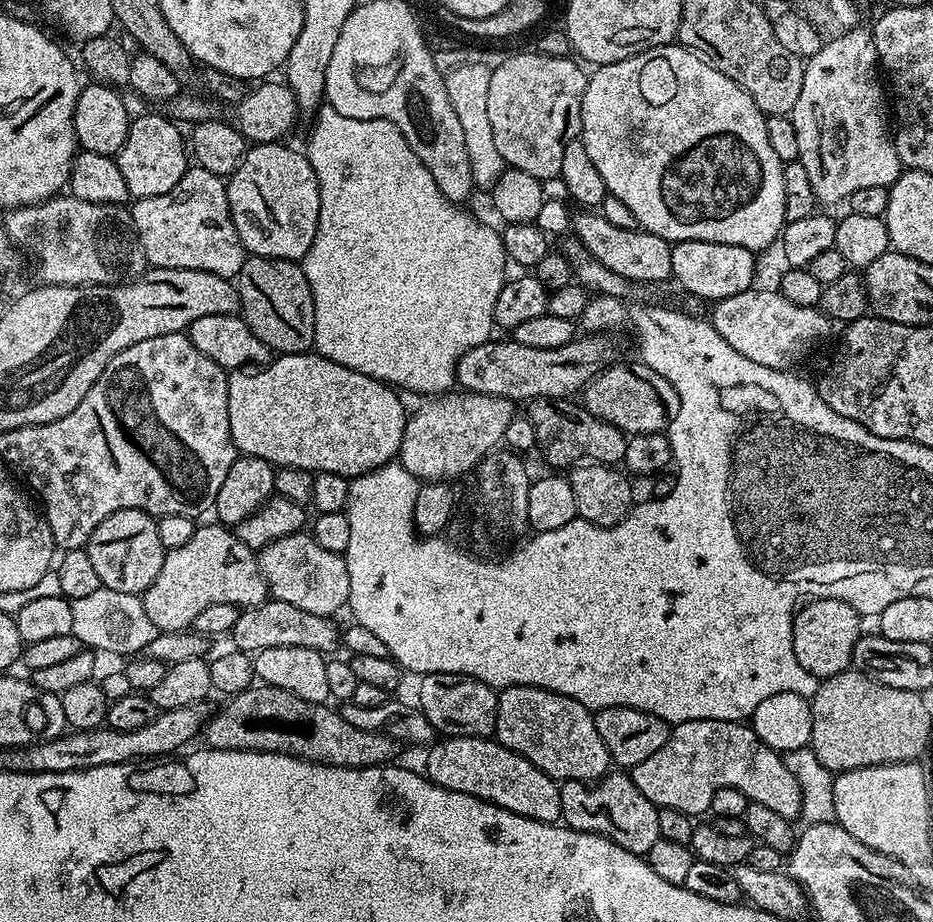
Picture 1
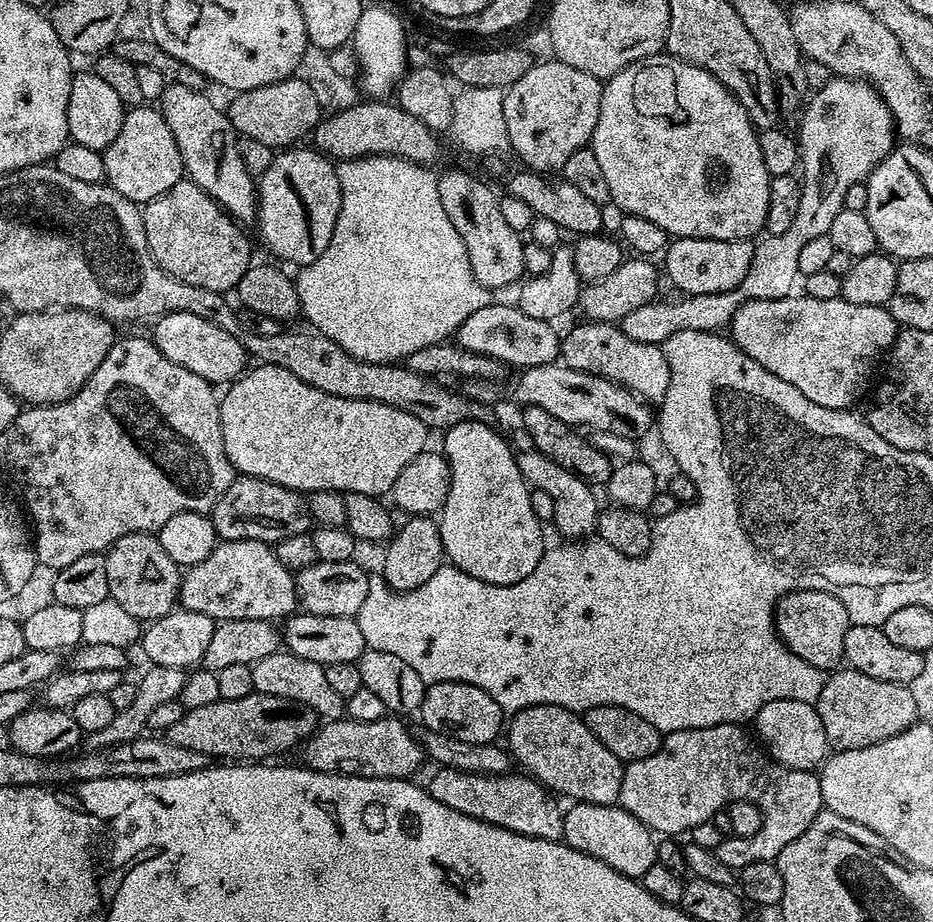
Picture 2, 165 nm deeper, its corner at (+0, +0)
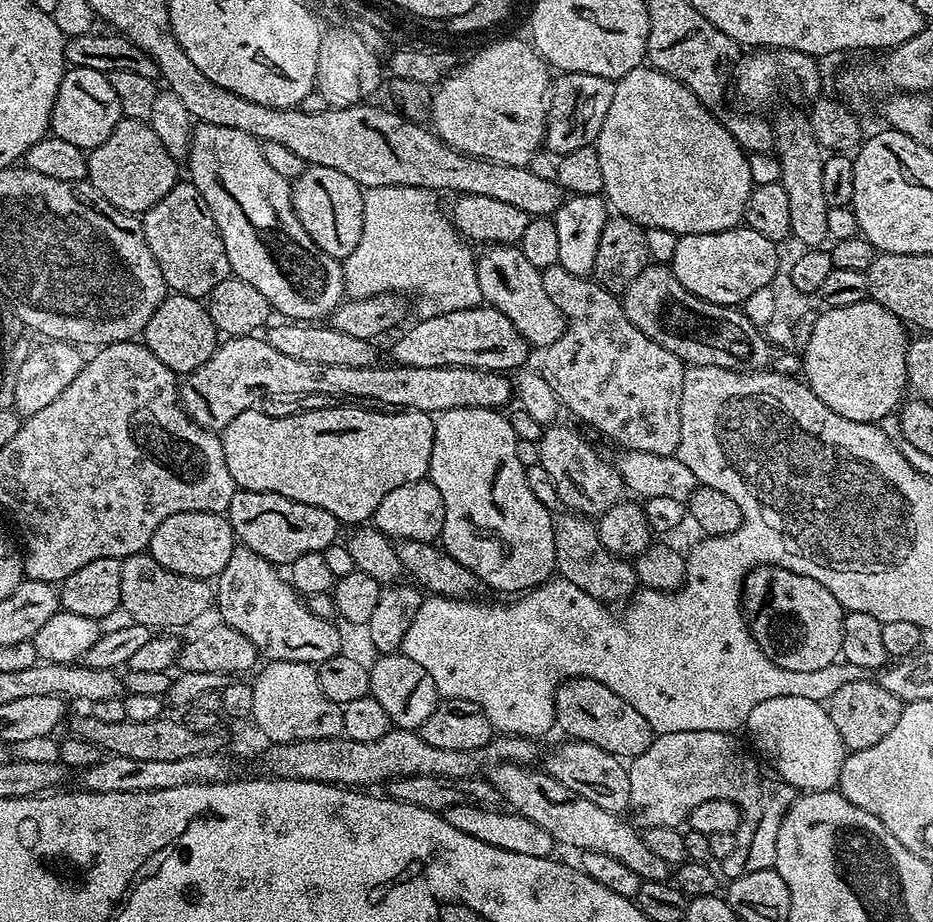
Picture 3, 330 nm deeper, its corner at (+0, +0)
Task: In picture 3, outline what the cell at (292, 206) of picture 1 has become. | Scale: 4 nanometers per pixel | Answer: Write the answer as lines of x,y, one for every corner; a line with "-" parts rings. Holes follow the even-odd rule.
317,164
305,167
304,173
291,181
291,185
292,205
306,234
310,234
320,249
335,260
342,262
354,254
354,246
358,246
358,238
362,238
365,189
354,182
354,178
346,178
346,174
341,174
339,170

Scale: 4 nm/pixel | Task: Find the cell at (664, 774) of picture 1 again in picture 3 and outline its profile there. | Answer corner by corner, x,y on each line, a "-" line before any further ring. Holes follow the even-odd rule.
686,730
685,732
661,732
655,737
645,752
631,757
628,769
630,778
629,811
633,821
641,829
652,827
681,827
687,821
687,814
699,803
711,799
725,799
740,807
740,825
736,833
736,849
730,858
722,862
723,875
728,880
742,878
742,874
750,874
754,870
766,870
776,866
776,847
778,846
778,830
782,826
782,818
796,801
797,789
784,783
779,778
764,780
760,773
761,761
745,746
736,741
731,732
715,732
714,730

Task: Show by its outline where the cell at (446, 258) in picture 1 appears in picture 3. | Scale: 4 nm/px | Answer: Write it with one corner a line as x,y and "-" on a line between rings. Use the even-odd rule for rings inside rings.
378,186
377,188
370,188
365,191
364,194
364,221
362,222
362,238
358,238
358,246
354,246
354,254
350,254
347,258
342,261
344,266
344,291
349,297
356,297
358,299
366,299
368,296
372,295
382,295
384,293
399,293
399,294
409,294
408,292
413,292
414,295
420,296
420,313
421,317
435,316
437,312
453,312
454,310
462,310
463,308
475,308
481,303
482,297
480,295
480,287
478,286
478,278
476,277
476,262
477,257
472,256
472,252
468,249
468,244
464,241
465,237
461,233
456,231
455,224
452,223
451,219
447,215
444,216
440,213
440,208
436,205
437,193
431,188
415,188
414,186

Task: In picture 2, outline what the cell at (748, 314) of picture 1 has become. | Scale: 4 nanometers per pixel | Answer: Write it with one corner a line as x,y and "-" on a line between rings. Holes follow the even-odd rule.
793,294
786,299
747,300
741,303
730,325
737,348
764,369
789,382
810,401
827,409
849,409
859,396
876,358
889,351
900,333
900,325
887,307
859,306
838,299
816,299

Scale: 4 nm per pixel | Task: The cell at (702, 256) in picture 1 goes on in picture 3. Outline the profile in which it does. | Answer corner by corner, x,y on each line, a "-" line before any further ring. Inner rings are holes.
737,226
725,232
690,234
679,237
670,267
678,282
682,282
682,286
686,286
690,294
706,302
740,306
743,305
743,300
750,299
755,292
763,293
769,287
778,266
778,254
775,253
775,248
774,241
762,238
758,230
750,230
747,226

